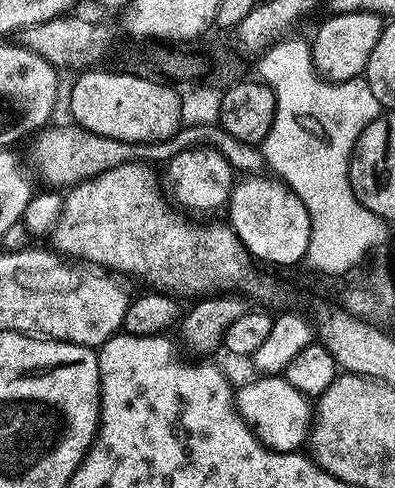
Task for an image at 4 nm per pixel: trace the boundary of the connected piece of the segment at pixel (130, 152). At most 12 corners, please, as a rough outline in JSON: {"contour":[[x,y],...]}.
{"contour":[[73,123],[40,132],[39,167],[69,187],[129,163],[163,163],[159,141]]}

